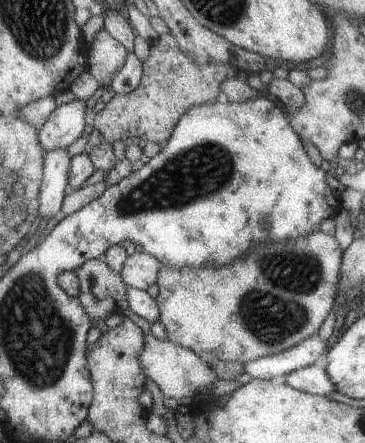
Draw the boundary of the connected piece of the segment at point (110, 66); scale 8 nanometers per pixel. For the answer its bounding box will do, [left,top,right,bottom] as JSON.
[87,28,129,84]

